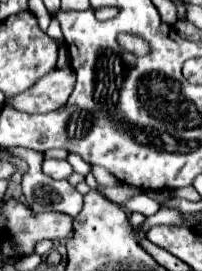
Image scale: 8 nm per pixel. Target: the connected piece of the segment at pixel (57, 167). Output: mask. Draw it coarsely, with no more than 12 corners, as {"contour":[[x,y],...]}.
{"contour":[[45,160],[43,172],[67,180],[73,168],[67,160]]}

